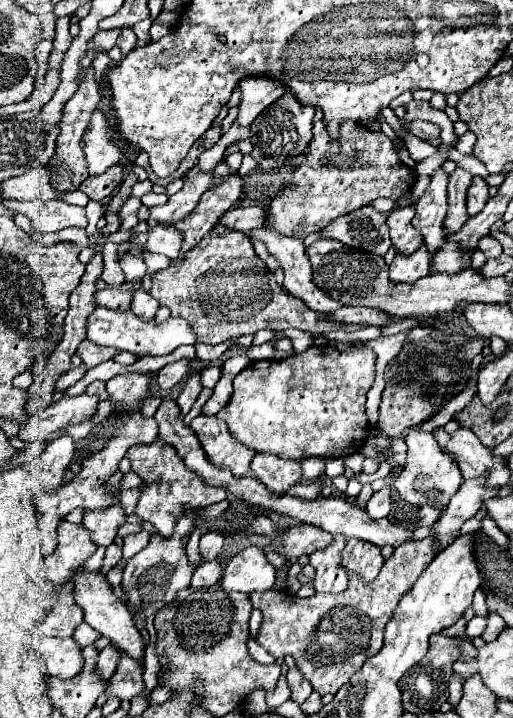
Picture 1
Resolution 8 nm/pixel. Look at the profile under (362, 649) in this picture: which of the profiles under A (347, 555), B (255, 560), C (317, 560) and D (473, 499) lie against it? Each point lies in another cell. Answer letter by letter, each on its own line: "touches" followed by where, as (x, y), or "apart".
A: touches (363, 579)
B: touches (260, 591)
C: touches (337, 593)
D: touches (433, 544)

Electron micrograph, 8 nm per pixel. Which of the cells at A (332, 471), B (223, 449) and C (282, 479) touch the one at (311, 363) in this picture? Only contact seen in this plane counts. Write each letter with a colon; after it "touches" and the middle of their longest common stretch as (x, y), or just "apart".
A: touches (335, 457)
B: touches (232, 434)
C: touches (278, 456)

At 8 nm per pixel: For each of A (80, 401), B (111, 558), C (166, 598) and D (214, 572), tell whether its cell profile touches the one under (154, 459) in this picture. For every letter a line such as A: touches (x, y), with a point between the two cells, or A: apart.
A: apart
B: apart
C: touches (175, 523)
D: apart

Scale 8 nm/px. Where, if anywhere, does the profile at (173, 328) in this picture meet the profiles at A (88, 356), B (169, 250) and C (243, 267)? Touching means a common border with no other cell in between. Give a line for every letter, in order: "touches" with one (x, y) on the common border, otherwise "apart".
A: touches (102, 345)
B: apart
C: touches (189, 324)

